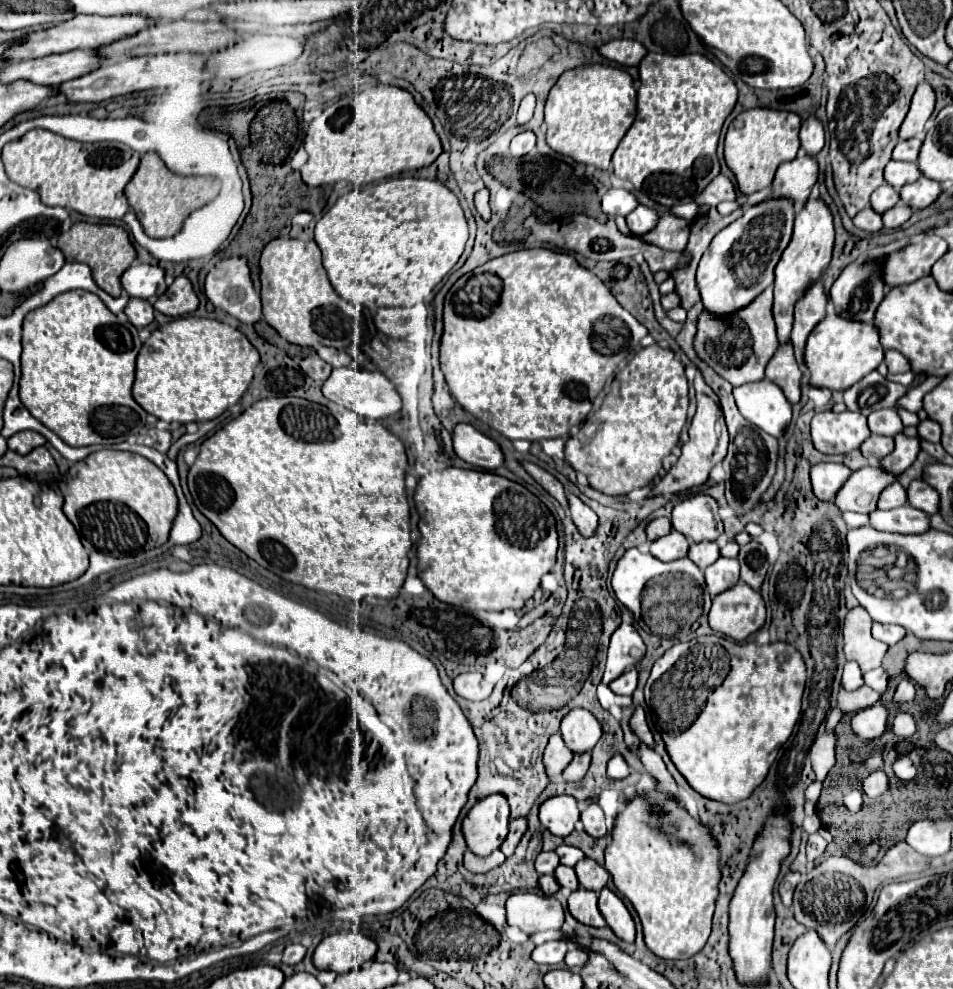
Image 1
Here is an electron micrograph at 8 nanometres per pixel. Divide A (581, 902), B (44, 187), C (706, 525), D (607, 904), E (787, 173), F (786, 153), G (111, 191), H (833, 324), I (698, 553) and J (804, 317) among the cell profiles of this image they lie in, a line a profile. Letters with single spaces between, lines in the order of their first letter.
A
B G
C
D
E
F
H
I
J

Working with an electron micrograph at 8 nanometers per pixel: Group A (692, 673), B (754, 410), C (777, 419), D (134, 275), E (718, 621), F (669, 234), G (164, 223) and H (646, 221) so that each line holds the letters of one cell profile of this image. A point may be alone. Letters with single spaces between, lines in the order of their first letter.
A
B C
D
E
F
G
H

